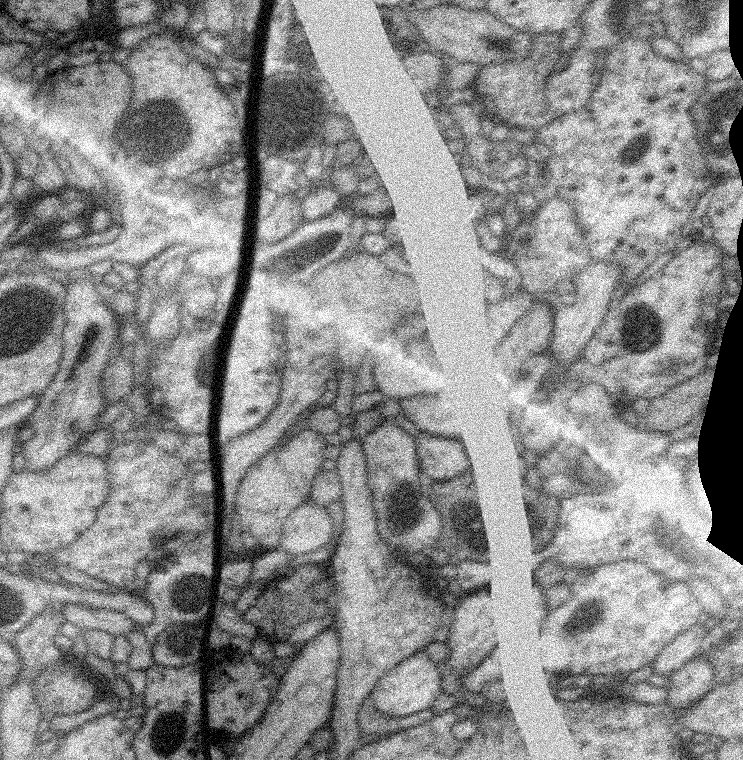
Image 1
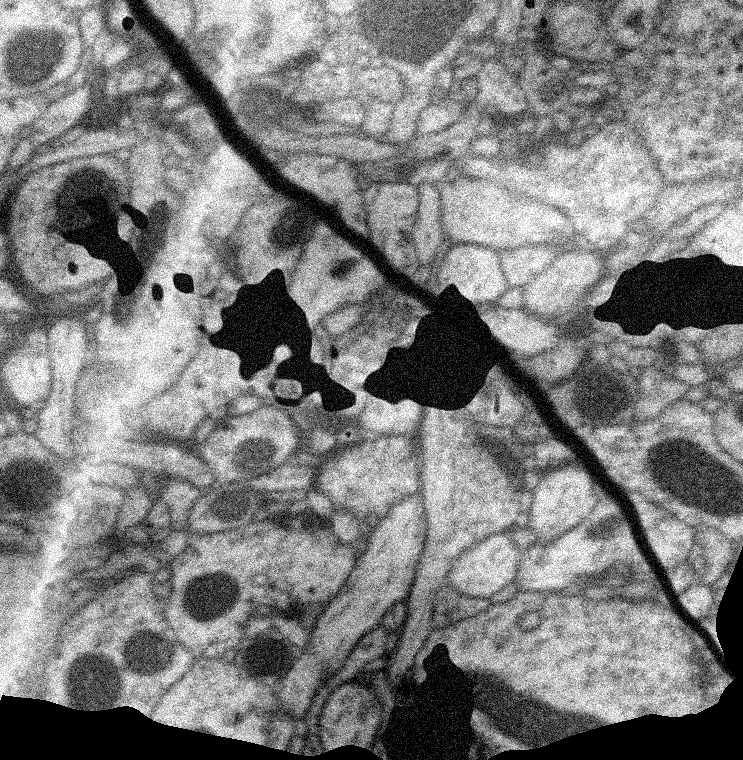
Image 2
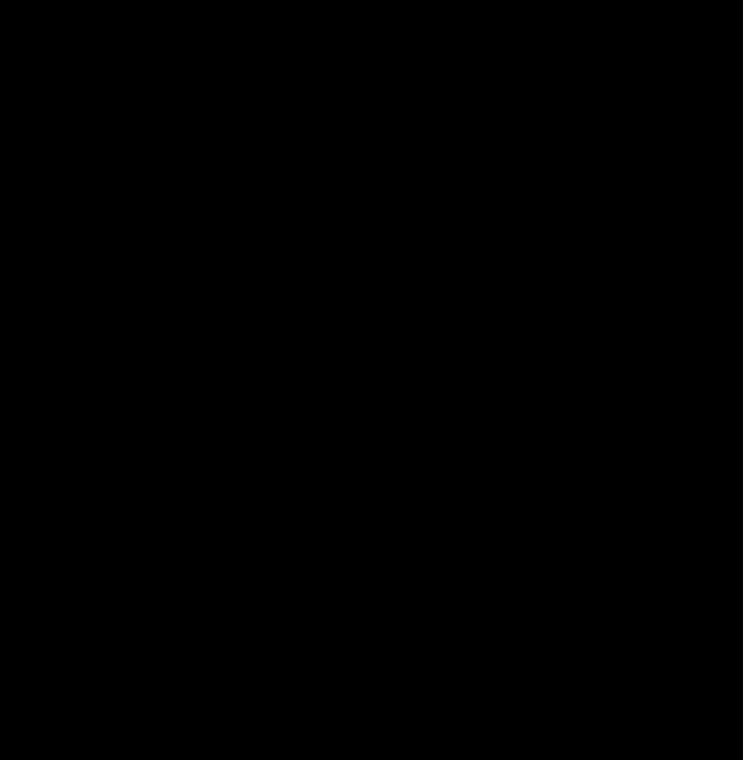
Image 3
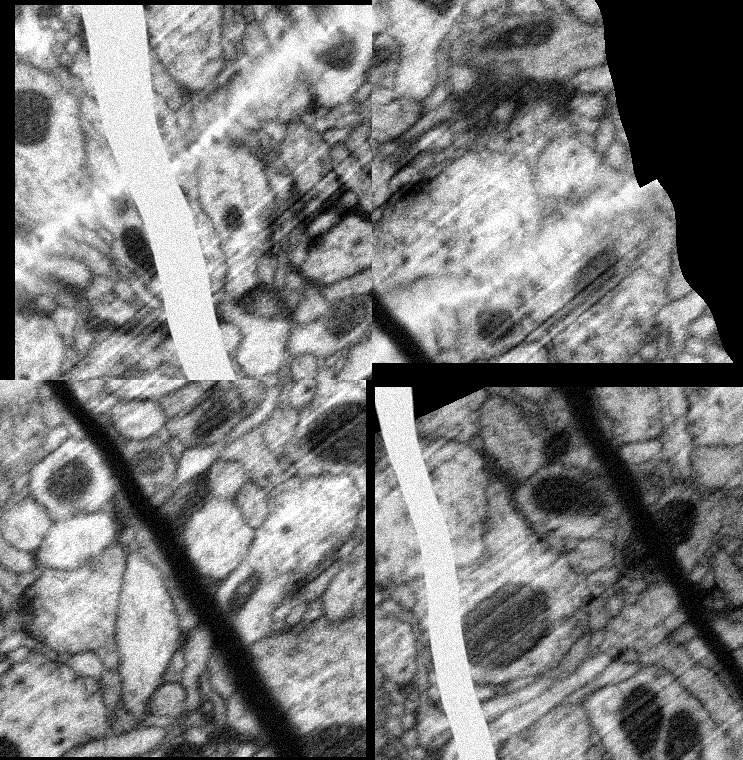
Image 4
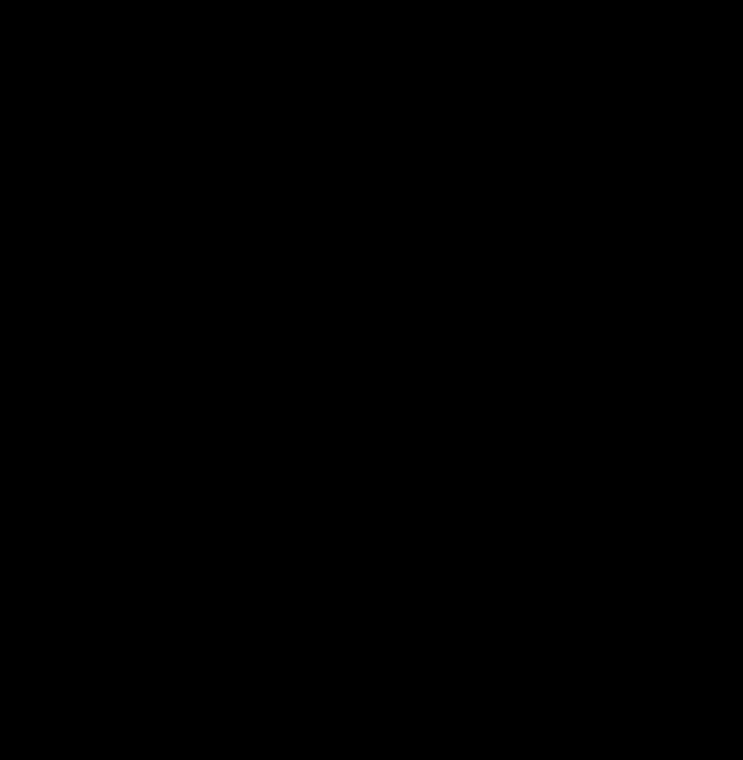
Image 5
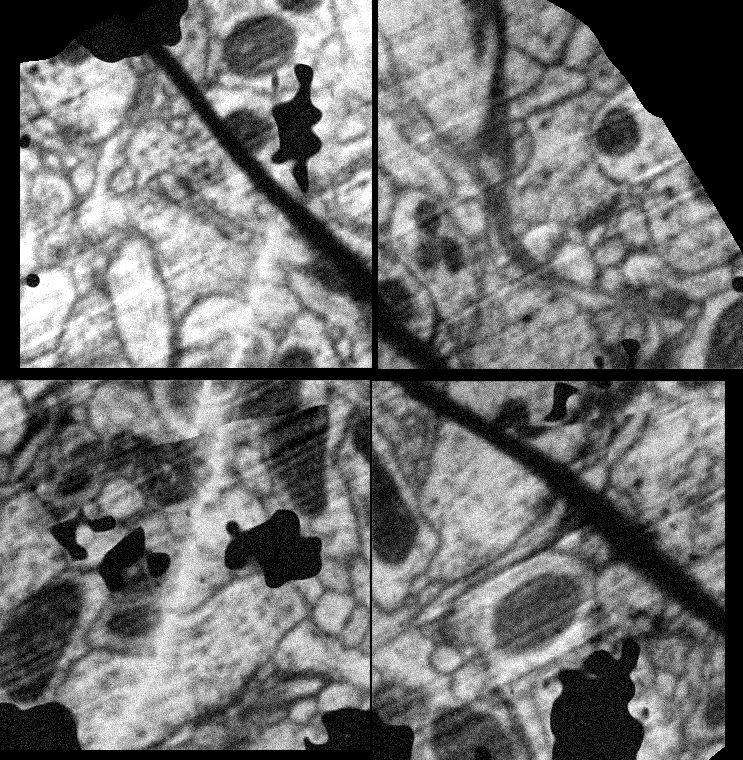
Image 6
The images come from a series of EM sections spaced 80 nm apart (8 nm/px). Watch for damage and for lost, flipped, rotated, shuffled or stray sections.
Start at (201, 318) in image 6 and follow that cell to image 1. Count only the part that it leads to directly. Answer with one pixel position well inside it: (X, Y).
(307, 530)

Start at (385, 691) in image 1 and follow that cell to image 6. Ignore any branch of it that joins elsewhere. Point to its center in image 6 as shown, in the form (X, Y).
(35, 325)

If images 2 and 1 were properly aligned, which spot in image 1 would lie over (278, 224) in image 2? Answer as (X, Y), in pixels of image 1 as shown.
(207, 364)

